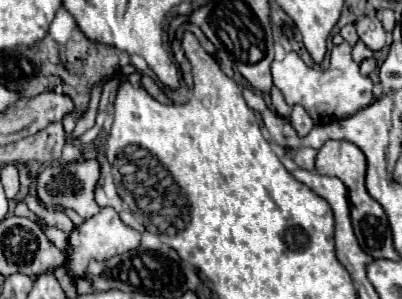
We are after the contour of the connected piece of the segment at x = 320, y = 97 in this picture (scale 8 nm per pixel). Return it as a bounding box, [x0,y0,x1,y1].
[272,42,374,124]

